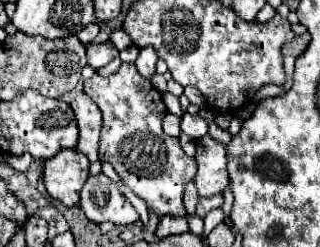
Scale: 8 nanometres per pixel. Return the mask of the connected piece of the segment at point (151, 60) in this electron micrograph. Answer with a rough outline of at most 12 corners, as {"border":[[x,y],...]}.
{"border":[[141,48],[135,60],[139,74],[151,78],[155,74],[157,52]]}

